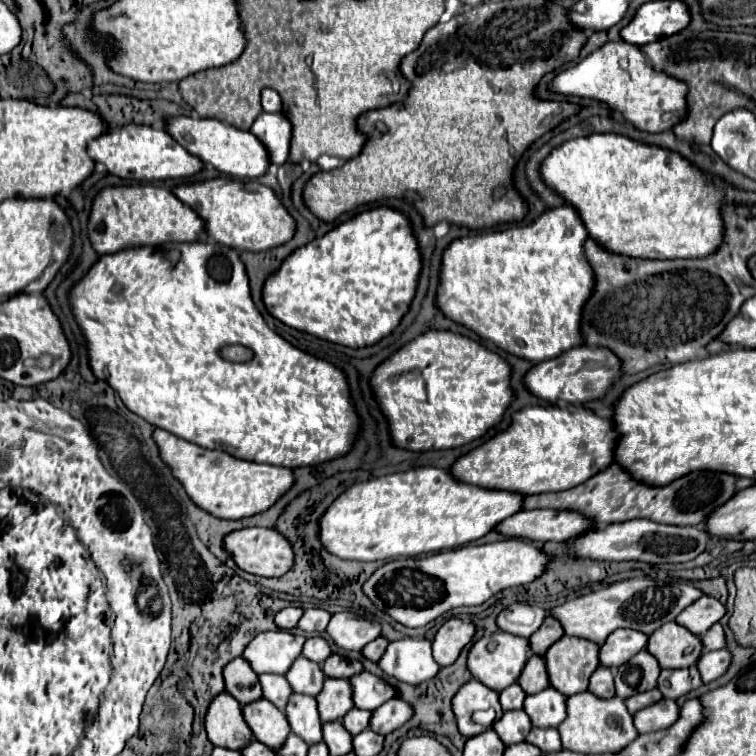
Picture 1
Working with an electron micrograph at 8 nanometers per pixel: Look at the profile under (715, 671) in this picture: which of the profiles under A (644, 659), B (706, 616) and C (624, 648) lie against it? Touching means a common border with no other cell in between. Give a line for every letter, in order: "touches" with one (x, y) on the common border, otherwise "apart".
A: apart
B: apart
C: apart

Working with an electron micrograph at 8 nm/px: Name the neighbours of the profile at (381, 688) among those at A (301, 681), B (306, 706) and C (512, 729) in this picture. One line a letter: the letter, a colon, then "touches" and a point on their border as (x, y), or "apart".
A: apart
B: apart
C: apart

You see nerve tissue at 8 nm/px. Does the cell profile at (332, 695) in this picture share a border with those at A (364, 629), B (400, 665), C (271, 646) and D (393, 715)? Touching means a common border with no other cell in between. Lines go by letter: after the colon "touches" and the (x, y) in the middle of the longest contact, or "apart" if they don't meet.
A: apart
B: apart
C: apart
D: apart

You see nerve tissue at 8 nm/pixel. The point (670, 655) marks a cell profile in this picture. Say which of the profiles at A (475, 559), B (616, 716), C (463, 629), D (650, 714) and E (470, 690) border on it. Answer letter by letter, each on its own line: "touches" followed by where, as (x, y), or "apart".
A: apart
B: apart
C: apart
D: apart
E: apart

